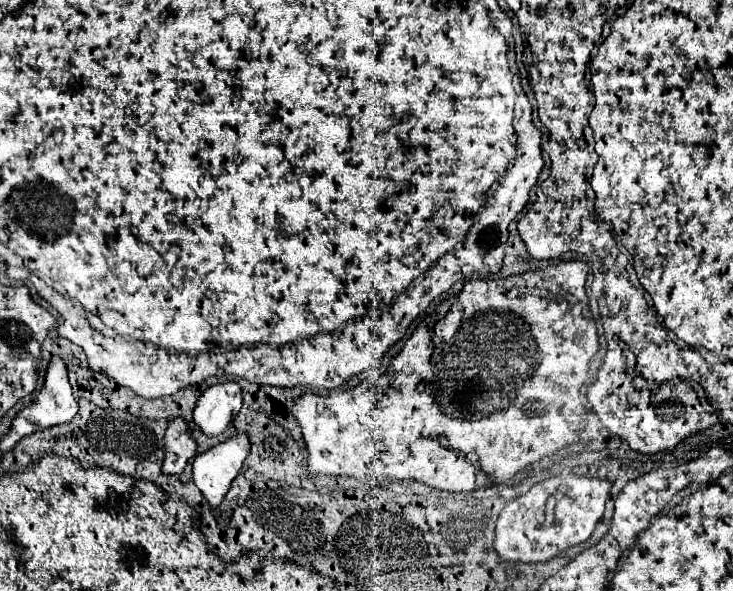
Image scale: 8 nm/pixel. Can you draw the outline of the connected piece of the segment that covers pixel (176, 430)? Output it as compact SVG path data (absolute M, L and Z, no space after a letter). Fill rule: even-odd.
M174 419L168 423L168 429L164 433L164 463L162 473L164 475L178 475L184 471L188 459L196 455L196 441L188 435L188 427L184 425L184 419Z

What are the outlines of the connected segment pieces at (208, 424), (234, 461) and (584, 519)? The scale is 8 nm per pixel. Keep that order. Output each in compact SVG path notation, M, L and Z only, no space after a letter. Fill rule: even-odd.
M234 381L216 383L200 395L194 407L194 423L204 435L216 437L226 431L226 427L236 419L240 409L240 387Z
M240 433L220 445L210 447L194 459L194 485L200 489L212 511L216 511L224 501L230 483L248 457L248 449L248 437Z
M560 475L536 483L528 493L510 501L498 517L494 549L502 561L512 565L548 561L562 551L590 539L596 523L604 513L610 483L596 477ZM554 495L554 513L546 511L548 499Z

